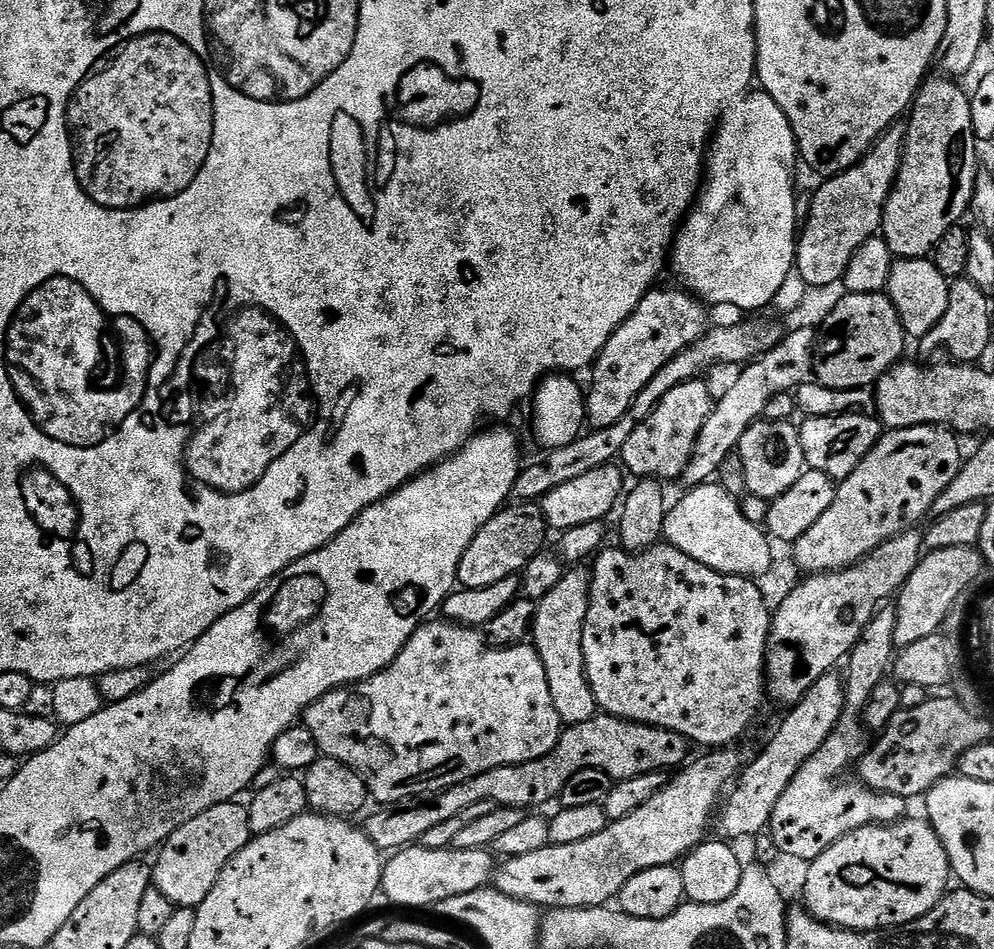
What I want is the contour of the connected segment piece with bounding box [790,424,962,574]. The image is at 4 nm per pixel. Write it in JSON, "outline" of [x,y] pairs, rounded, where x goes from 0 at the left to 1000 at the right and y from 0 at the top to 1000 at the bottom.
{"outline":[[[929,447],[919,451],[899,451],[890,454],[886,458],[884,466],[875,474],[875,478],[871,478],[871,483],[867,483],[867,487],[863,487],[859,499],[855,499],[850,506],[846,506],[841,510],[839,529],[835,533],[835,537],[831,537],[831,542],[827,542],[827,546],[823,546],[823,550],[819,550],[819,554],[815,554],[815,558],[811,558],[811,563],[807,563],[807,567],[803,567],[801,572],[796,574],[795,582],[797,582],[798,588],[801,589],[802,596],[809,602],[809,605],[841,603],[844,599],[853,599],[855,595],[863,593],[870,586],[875,585],[880,577],[887,575],[887,571],[891,571],[908,561],[921,557],[923,555],[922,551],[930,543],[933,545],[937,541],[940,529],[946,524],[948,516],[952,516],[952,512],[956,512],[956,508],[960,508],[960,504],[964,499],[968,488],[968,479],[966,481],[966,468],[962,464],[965,464],[963,456],[945,447]]]}

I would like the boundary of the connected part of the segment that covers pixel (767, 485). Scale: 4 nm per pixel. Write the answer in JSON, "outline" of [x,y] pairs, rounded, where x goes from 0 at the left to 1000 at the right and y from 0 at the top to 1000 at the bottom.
{"outline":[[[763,442],[746,457],[742,482],[743,496],[751,504],[752,522],[761,522],[771,528],[782,527],[811,495],[804,450],[797,443]]]}

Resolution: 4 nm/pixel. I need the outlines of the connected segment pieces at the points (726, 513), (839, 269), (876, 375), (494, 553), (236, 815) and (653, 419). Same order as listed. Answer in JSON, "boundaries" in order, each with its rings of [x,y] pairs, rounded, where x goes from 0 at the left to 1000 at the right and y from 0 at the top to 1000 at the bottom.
{"boundaries":[[[[723,508],[704,510],[691,515],[689,523],[671,536],[667,568],[686,580],[698,592],[714,596],[727,607],[766,609],[777,599],[778,570],[766,553],[755,550],[747,542],[745,528],[737,524]]],[[[898,133],[881,146],[880,152],[873,157],[873,160],[864,173],[844,181],[842,185],[834,185],[828,192],[822,202],[817,207],[817,216],[811,231],[803,244],[801,255],[801,281],[800,286],[809,294],[814,305],[833,303],[836,299],[844,300],[849,294],[851,280],[855,280],[855,272],[874,251],[886,243],[888,234],[889,218],[892,215],[893,205],[896,203],[898,190],[904,183],[904,175],[908,166],[910,136],[905,133]]],[[[889,308],[879,310],[846,311],[846,316],[837,325],[837,330],[829,337],[829,351],[823,354],[823,370],[819,375],[819,396],[827,407],[835,407],[839,411],[855,411],[856,409],[876,410],[898,386],[906,383],[911,355],[909,345],[903,335],[903,327],[895,318]]],[[[515,529],[499,541],[485,558],[473,571],[469,584],[465,584],[465,592],[461,596],[459,610],[464,621],[488,620],[497,617],[497,613],[505,613],[505,609],[513,609],[526,603],[527,597],[540,584],[548,581],[547,568],[553,564],[553,557],[547,543],[539,529]]],[[[241,845],[211,849],[199,862],[191,862],[187,870],[175,875],[171,883],[161,890],[156,899],[157,910],[152,911],[155,935],[163,938],[167,946],[178,957],[197,957],[215,938],[219,921],[243,896],[255,882],[249,865],[249,852]]],[[[701,398],[686,403],[686,407],[678,407],[678,411],[674,411],[674,415],[662,424],[658,436],[654,436],[654,440],[650,440],[650,445],[646,445],[638,457],[634,457],[630,470],[624,476],[624,485],[635,501],[637,497],[640,504],[683,507],[694,487],[702,457],[706,457],[706,449],[710,449],[710,443],[716,435],[718,416],[706,401]]]]}

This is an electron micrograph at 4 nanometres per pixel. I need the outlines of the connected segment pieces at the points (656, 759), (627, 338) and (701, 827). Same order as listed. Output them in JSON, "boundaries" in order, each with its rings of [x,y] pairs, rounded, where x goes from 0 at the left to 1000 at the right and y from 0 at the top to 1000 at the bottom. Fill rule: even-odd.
{"boundaries":[[[[602,752],[594,757],[594,761],[568,766],[557,790],[545,799],[489,811],[477,820],[469,820],[469,824],[403,846],[397,854],[390,849],[379,850],[379,856],[370,865],[365,865],[364,871],[378,894],[393,900],[403,894],[415,893],[429,875],[450,866],[452,862],[461,862],[465,854],[473,854],[473,849],[481,849],[481,845],[493,845],[504,851],[539,854],[542,847],[551,847],[554,843],[556,846],[565,828],[569,828],[581,811],[606,811],[617,824],[642,820],[642,816],[683,810],[693,800],[692,788],[693,781],[674,769]]],[[[684,301],[664,302],[657,302],[648,311],[638,331],[618,348],[614,360],[610,360],[594,389],[596,406],[590,409],[590,443],[597,452],[618,449],[618,445],[634,432],[637,419],[646,415],[646,407],[650,407],[650,403],[654,403],[674,377],[702,360],[714,345],[713,326],[707,316]]],[[[736,786],[716,790],[708,795],[705,801],[698,802],[697,800],[689,804],[677,817],[681,817],[677,822],[675,819],[668,825],[666,832],[662,832],[662,837],[658,837],[652,845],[646,845],[646,849],[642,849],[638,858],[630,858],[630,862],[622,862],[612,867],[606,875],[606,879],[586,883],[586,887],[552,889],[550,894],[537,896],[537,900],[510,903],[497,920],[497,935],[505,942],[527,948],[543,959],[603,957],[619,949],[624,943],[626,934],[630,934],[630,929],[638,925],[638,921],[646,921],[646,917],[654,917],[658,913],[679,911],[687,906],[696,895],[708,888],[713,880],[712,867],[715,864],[717,867],[718,857],[730,831],[746,812],[746,800],[744,801],[740,790]]]]}

